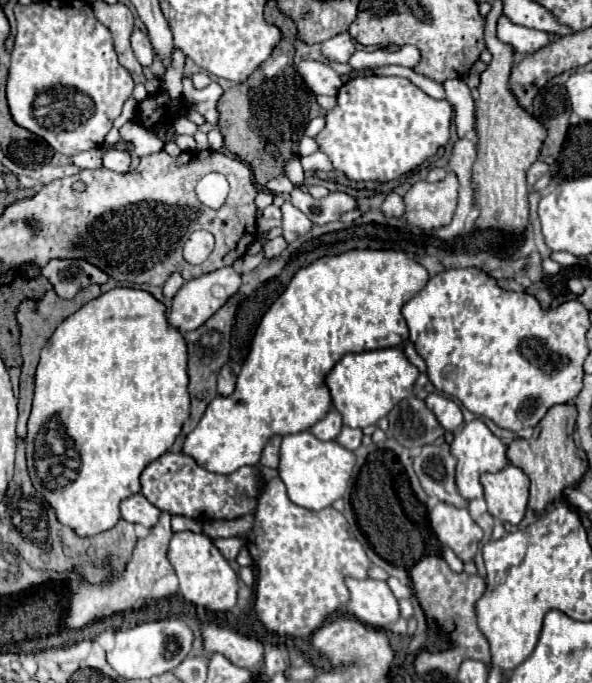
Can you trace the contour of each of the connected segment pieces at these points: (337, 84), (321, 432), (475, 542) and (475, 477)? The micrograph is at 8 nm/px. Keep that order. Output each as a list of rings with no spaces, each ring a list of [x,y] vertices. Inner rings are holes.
[[[303,60],[297,64],[297,72],[303,76],[305,84],[315,92],[315,94],[327,94],[327,96],[337,96],[343,82],[341,76],[325,62],[319,60]]]
[[[333,408],[327,412],[323,420],[319,420],[309,428],[309,432],[319,440],[333,440],[339,434],[339,430],[341,430],[341,416]]]
[[[439,502],[431,508],[429,520],[443,546],[449,546],[463,562],[473,560],[483,538],[483,530],[469,516],[467,508]]]
[[[473,420],[461,428],[461,432],[455,434],[455,440],[451,444],[451,454],[457,458],[457,468],[455,468],[455,482],[457,490],[465,500],[481,498],[481,484],[479,476],[485,472],[499,472],[507,466],[507,448],[505,444],[481,422]]]

